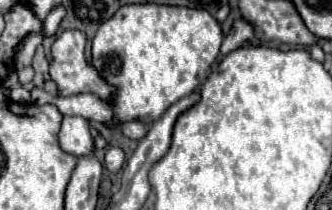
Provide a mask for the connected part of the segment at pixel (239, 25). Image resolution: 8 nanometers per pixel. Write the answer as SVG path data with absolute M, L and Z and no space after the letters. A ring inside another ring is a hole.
M237 19L229 31L229 35L223 39L223 45L221 45L221 57L225 57L227 53L243 47L243 45L249 45L251 41L255 39L255 31L253 27L243 21L243 19Z

